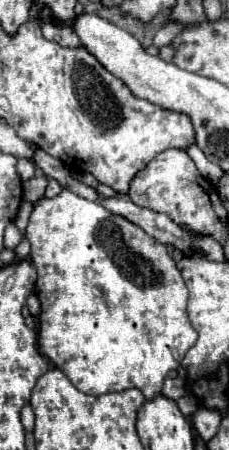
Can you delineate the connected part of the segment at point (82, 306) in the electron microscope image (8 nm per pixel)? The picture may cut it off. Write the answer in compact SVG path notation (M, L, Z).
M63 189L57 197L53 199L39 199L35 203L35 209L31 213L29 225L25 229L25 235L31 243L31 263L37 269L37 283L35 283L35 295L41 301L41 315L39 315L39 349L43 351L43 355L47 355L57 369L65 371L65 375L71 379L71 383L87 393L87 395L103 395L103 393L111 393L111 391L123 391L123 389L131 389L137 387L139 391L143 391L143 395L147 399L155 399L157 395L161 395L163 389L163 381L167 377L167 373L171 369L177 369L181 365L181 359L185 357L185 353L195 345L197 341L197 331L191 327L189 319L187 319L187 287L185 281L179 273L179 269L175 267L173 257L167 253L165 245L161 245L159 241L155 241L153 237L149 237L141 227L137 227L135 223L127 221L121 215L115 215L111 211L107 211L101 203L83 199L75 193L71 193L69 189Z

